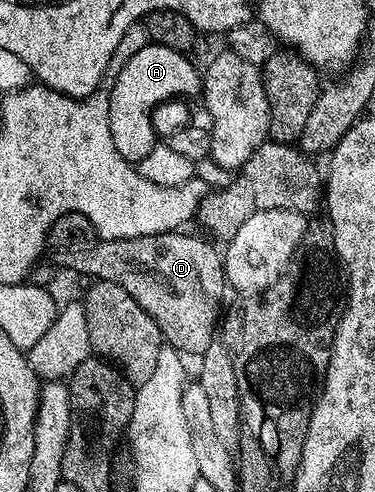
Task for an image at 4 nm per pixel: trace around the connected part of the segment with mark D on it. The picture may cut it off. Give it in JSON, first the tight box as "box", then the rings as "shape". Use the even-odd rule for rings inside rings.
{"box":[109,230,226,358],"shape":[[[177,230],[109,241],[120,244],[120,278],[114,284],[126,290],[140,308],[154,318],[169,347],[181,355],[196,358],[215,341],[226,281],[221,251],[216,250],[209,239],[184,233]]]}

